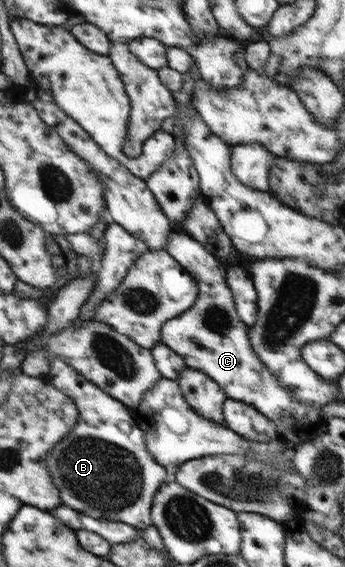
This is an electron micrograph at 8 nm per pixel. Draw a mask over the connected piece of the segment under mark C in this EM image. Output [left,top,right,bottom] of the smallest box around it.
[161,227,328,448]

